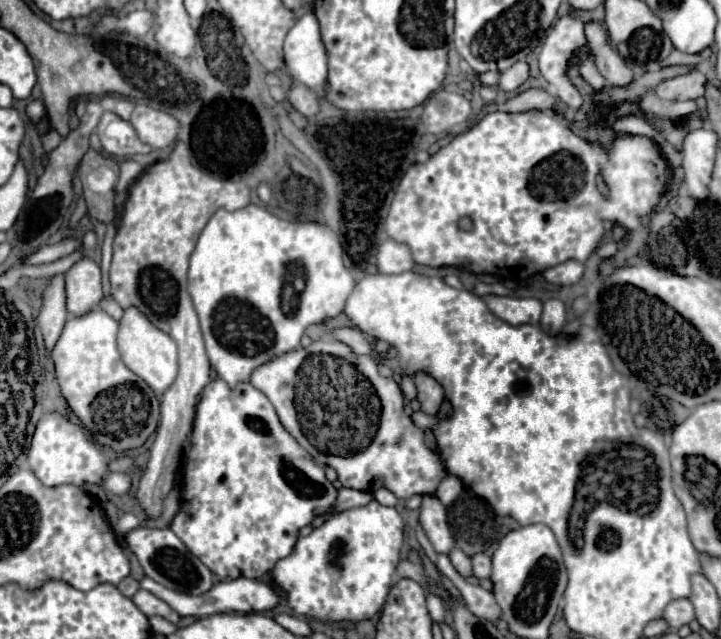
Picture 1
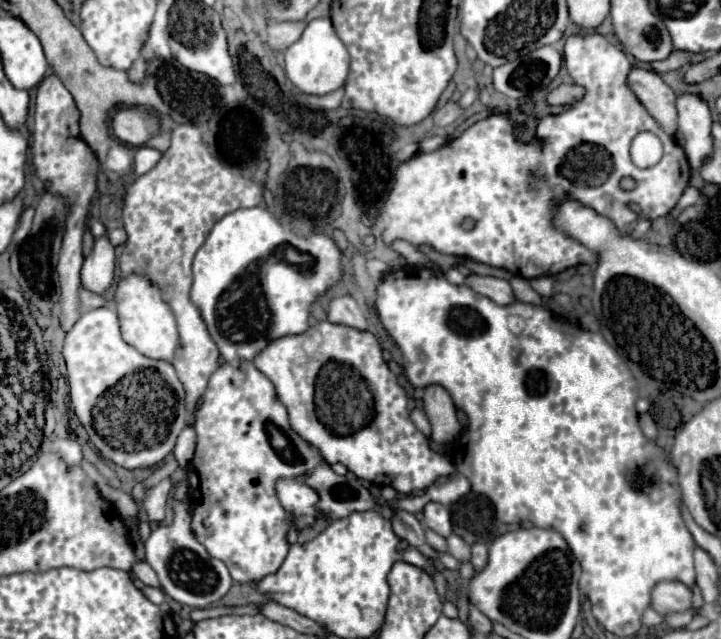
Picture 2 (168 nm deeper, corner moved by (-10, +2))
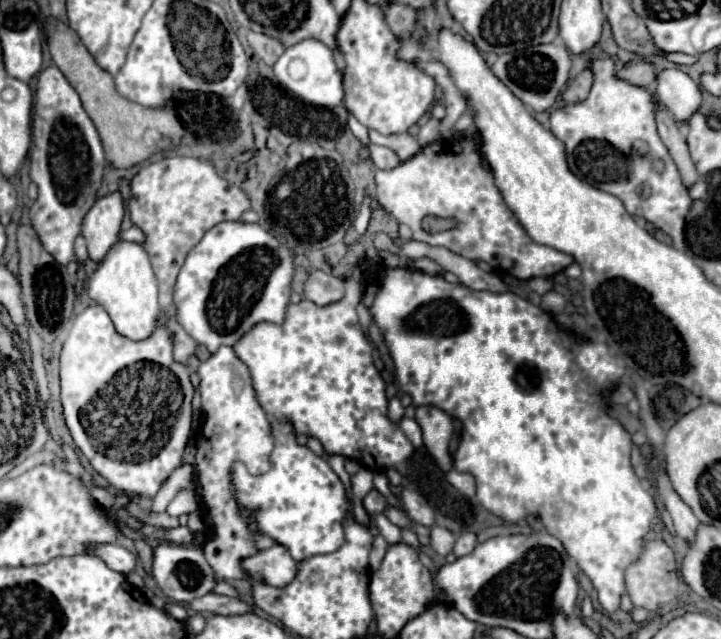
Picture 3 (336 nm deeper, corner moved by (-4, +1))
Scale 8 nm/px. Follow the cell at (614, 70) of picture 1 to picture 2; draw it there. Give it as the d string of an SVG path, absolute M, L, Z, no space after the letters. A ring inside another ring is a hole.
M634 67L628 75L630 89L638 95L646 111L658 121L658 125L670 135L676 135L676 95L660 79L658 73Z

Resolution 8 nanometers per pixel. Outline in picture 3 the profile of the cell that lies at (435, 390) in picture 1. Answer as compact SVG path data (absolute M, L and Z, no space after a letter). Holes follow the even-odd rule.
M418 406L416 422L424 434L424 446L438 462L438 466L448 472L452 470L452 460L448 458L448 442L452 436L452 418L436 406Z

